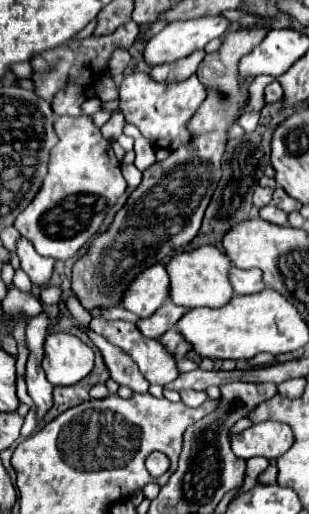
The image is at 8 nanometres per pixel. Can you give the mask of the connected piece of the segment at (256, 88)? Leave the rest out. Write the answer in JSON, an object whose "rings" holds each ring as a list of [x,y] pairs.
{"rings":[[[256,76],[256,80],[250,86],[250,106],[246,108],[246,112],[250,110],[262,110],[264,106],[264,88],[274,80],[274,76]]]}

